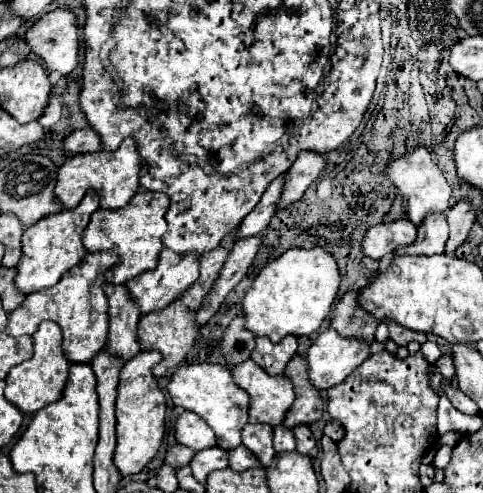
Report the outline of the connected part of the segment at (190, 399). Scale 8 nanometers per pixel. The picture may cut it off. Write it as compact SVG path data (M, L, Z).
M186 364L180 366L168 384L170 398L174 406L180 406L184 410L196 412L202 416L202 420L214 430L216 444L220 448L236 448L240 446L240 432L242 426L248 422L248 394L240 390L234 380L228 366L220 364Z

